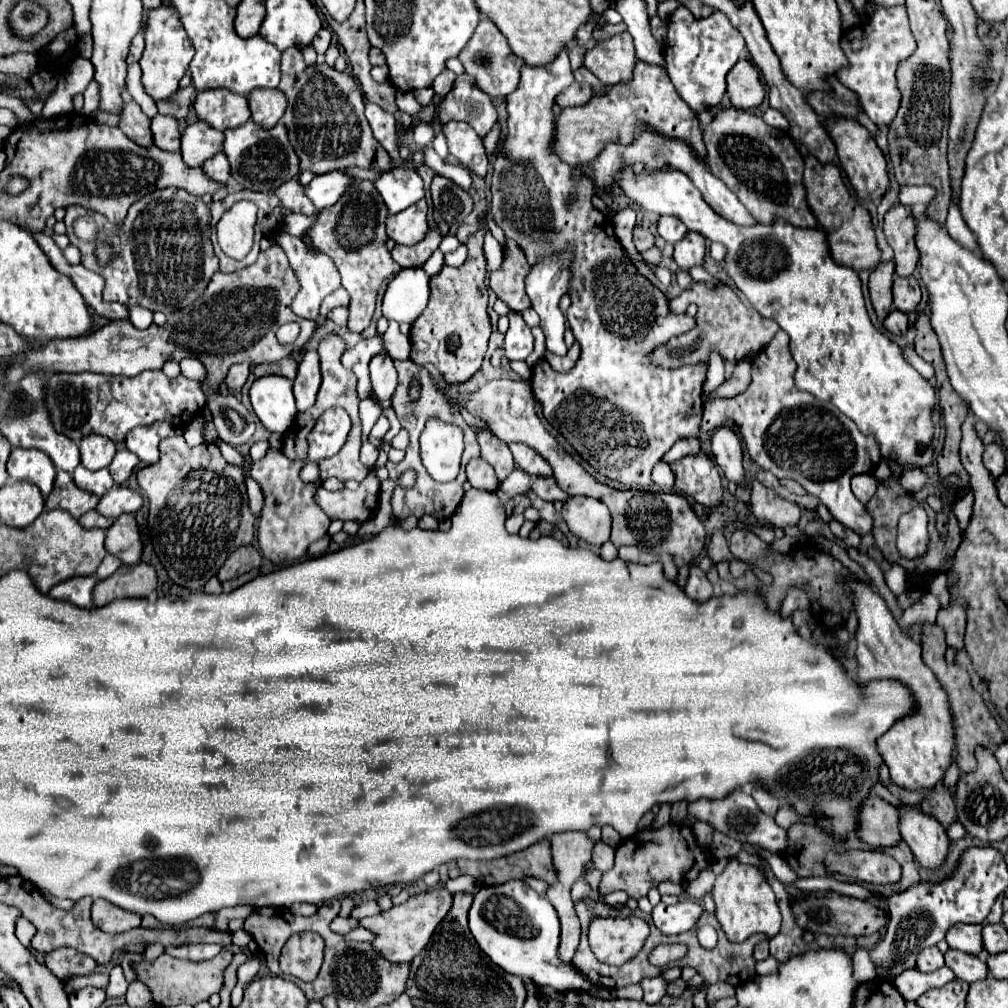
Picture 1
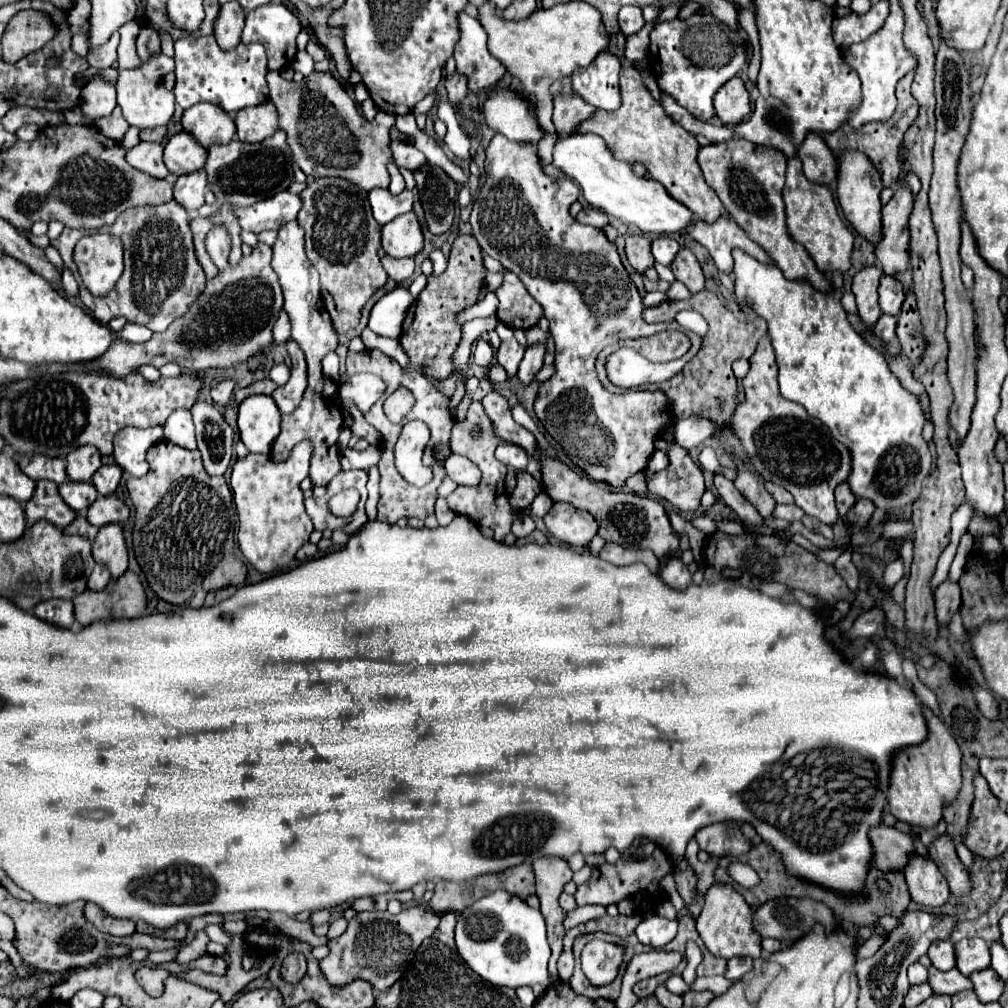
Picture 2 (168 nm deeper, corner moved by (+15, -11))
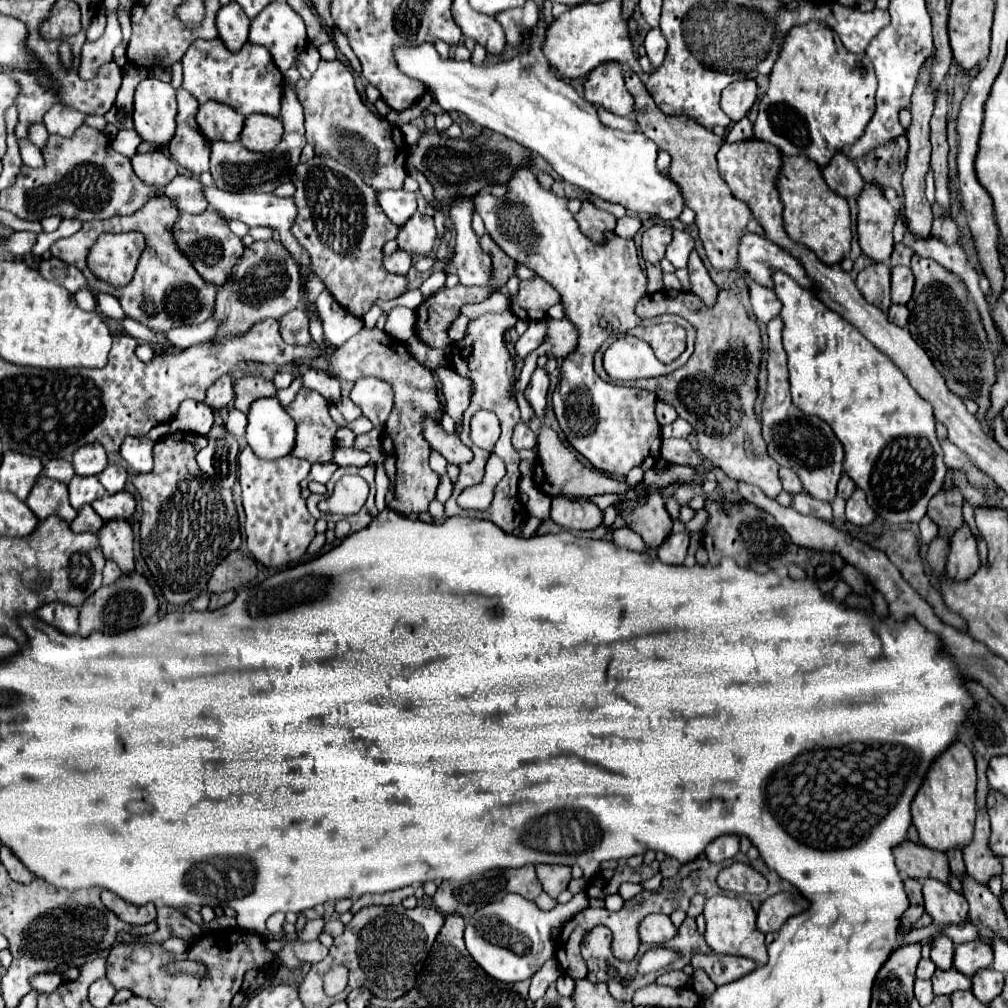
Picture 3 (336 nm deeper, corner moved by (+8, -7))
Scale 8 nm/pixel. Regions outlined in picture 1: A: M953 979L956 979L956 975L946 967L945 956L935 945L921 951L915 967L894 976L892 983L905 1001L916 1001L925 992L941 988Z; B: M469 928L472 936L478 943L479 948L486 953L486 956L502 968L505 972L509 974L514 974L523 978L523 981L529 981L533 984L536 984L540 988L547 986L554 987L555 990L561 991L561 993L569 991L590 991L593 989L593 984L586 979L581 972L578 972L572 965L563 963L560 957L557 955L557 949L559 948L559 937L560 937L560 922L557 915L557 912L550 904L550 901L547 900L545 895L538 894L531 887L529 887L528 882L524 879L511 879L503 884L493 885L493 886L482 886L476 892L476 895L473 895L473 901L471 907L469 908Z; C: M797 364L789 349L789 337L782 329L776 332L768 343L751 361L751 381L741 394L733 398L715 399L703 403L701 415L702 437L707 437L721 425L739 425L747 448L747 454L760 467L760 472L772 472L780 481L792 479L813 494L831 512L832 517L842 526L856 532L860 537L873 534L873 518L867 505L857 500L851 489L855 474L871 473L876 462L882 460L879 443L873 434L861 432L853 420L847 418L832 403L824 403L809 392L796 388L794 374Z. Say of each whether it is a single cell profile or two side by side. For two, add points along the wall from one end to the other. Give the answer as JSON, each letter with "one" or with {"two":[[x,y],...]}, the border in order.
{"A":{"two":[[944,965],[928,972],[921,971],[915,967]]},"B":"one","C":"one"}

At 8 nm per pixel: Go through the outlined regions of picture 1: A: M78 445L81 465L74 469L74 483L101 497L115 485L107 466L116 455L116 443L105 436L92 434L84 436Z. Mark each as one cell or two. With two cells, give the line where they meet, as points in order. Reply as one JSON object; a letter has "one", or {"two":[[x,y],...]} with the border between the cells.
{"A":{"two":[[80,465],[92,470],[106,467]]}}

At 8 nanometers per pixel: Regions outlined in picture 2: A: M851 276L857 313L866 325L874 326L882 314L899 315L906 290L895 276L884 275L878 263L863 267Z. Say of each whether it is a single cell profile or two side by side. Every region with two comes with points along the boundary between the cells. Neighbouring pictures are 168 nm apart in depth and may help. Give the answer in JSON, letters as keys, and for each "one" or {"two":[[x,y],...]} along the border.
{"A":{"two":[[882,273],[877,288],[877,301],[882,313]]}}

